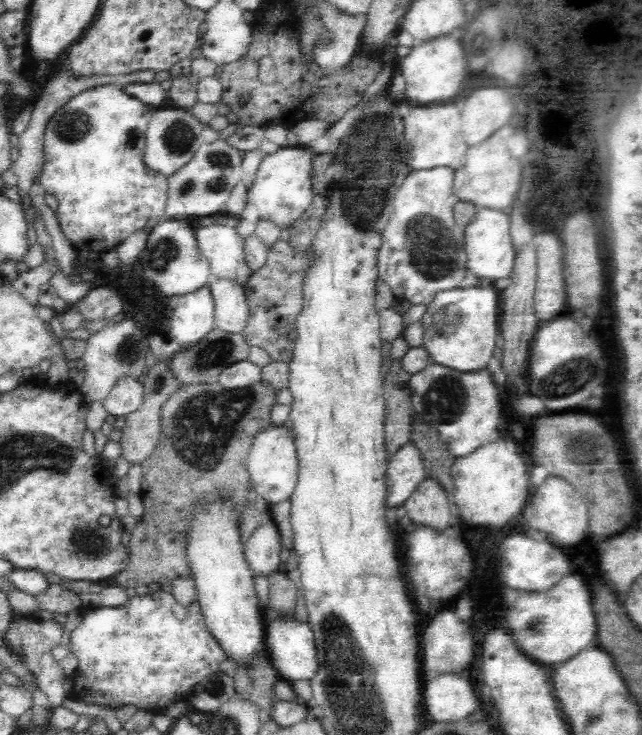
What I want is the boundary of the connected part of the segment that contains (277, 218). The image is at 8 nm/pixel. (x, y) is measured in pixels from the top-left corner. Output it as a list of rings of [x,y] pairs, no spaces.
[[[297,145],[282,146],[280,150],[265,155],[247,192],[248,202],[258,209],[261,218],[267,218],[283,228],[293,226],[300,215],[305,214],[314,198],[311,178],[315,156],[314,151]]]

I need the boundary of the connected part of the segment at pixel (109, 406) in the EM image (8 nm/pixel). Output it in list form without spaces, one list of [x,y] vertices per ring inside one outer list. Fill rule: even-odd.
[[[122,377],[116,381],[109,395],[103,400],[102,404],[108,414],[112,416],[126,416],[142,404],[144,387],[134,377]]]

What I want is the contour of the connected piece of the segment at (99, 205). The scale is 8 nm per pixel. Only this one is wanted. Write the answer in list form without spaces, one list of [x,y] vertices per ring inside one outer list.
[[[105,84],[89,88],[88,90],[84,90],[84,92],[80,92],[80,94],[73,96],[66,104],[64,104],[64,106],[62,106],[62,108],[60,108],[60,110],[56,111],[56,114],[54,114],[52,118],[50,118],[44,137],[46,160],[42,172],[36,181],[43,186],[46,193],[54,195],[54,198],[58,201],[54,213],[59,228],[78,253],[85,250],[87,252],[92,251],[97,254],[101,254],[113,250],[126,240],[132,232],[142,230],[147,226],[148,222],[151,222],[153,219],[161,219],[162,217],[165,217],[168,176],[164,176],[161,172],[150,171],[143,163],[143,156],[146,148],[146,132],[151,120],[151,108],[151,106],[124,93],[124,91],[120,89],[120,86],[116,86],[115,84]]]

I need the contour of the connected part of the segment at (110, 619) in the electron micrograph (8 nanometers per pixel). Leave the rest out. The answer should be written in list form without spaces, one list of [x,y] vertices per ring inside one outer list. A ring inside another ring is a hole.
[[[151,588],[151,593],[148,596],[134,596],[128,600],[128,604],[124,606],[102,606],[85,608],[88,612],[82,616],[82,621],[78,624],[70,634],[69,651],[78,659],[78,668],[75,670],[72,676],[75,681],[73,684],[73,693],[80,701],[88,702],[88,704],[100,704],[106,708],[112,708],[112,710],[121,711],[123,706],[132,705],[139,709],[145,709],[146,711],[162,711],[164,708],[174,702],[185,701],[187,694],[194,686],[196,686],[204,677],[208,677],[209,674],[214,674],[218,671],[218,666],[226,660],[226,655],[222,651],[222,647],[218,644],[218,641],[214,638],[214,635],[210,633],[205,623],[205,617],[203,616],[201,607],[198,603],[192,604],[185,608],[178,604],[173,594],[168,592],[156,591]]]

